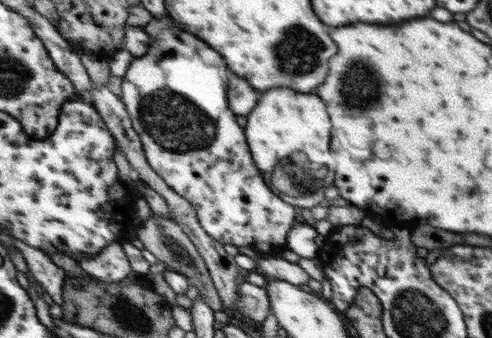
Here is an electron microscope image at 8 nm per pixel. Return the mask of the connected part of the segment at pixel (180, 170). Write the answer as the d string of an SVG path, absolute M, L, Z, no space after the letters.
M169 17L167 19L152 19L145 27L144 30L151 36L151 47L149 47L149 53L141 57L135 58L131 66L129 66L126 76L122 79L121 83L121 98L125 102L126 108L130 113L133 121L133 127L135 127L137 133L139 133L143 145L144 151L150 167L178 194L183 198L186 198L194 205L194 209L198 214L200 226L206 231L211 238L215 238L215 241L219 243L227 243L227 245L234 245L235 247L250 247L252 250L260 254L267 254L272 248L285 245L286 235L291 230L294 218L301 216L305 220L305 224L314 228L314 222L305 208L300 208L300 213L297 214L294 209L288 203L278 199L273 193L271 193L269 187L267 187L265 181L262 179L261 171L254 165L253 159L250 157L249 146L246 143L246 135L243 133L243 128L239 127L235 123L235 115L227 109L227 99L225 99L225 83L227 83L227 67L223 63L223 59L211 49L207 47L203 41L199 41L195 35L191 33L179 33L177 31L177 25L175 21Z

